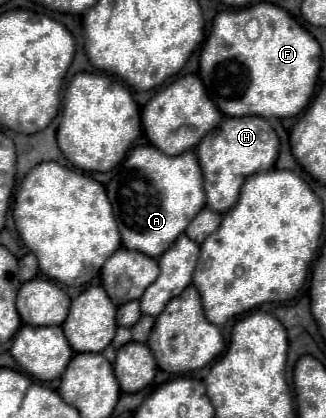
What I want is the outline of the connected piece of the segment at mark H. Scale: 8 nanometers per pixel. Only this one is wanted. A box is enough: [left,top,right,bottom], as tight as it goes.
[196,117,280,213]

